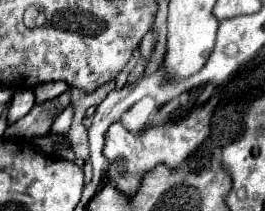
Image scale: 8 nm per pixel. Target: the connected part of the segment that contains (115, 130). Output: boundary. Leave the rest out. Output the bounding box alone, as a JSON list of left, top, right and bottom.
[103,107,211,195]

